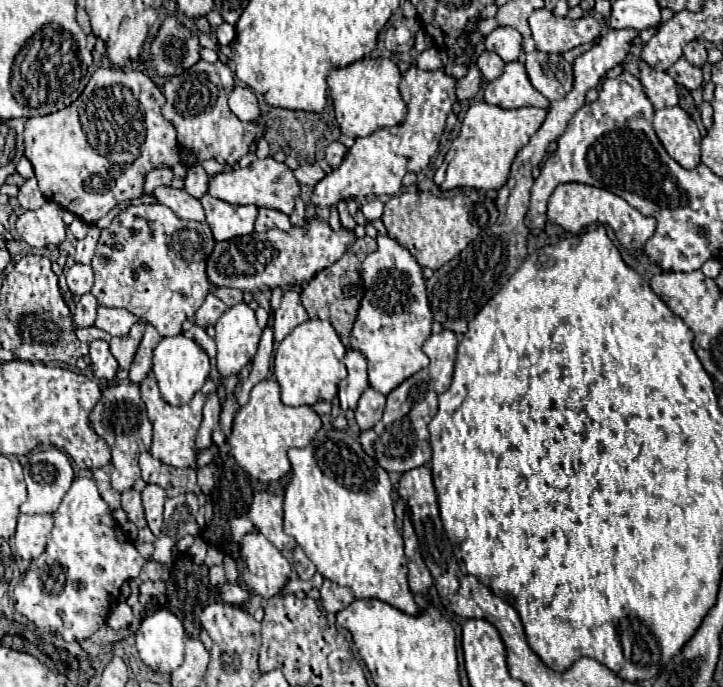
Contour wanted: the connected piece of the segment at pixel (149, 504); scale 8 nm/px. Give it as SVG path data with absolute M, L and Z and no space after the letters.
M147 484L141 494L143 494L143 508L145 508L147 524L151 532L157 536L163 526L163 504L167 500L165 490L157 484Z

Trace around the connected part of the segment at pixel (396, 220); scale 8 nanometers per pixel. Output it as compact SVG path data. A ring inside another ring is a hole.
M463 190L455 198L439 198L431 192L403 192L393 196L385 204L385 212L381 216L387 232L419 262L419 266L427 266L431 270L441 268L449 260L453 260L469 242L473 242L489 222L495 220L495 192L481 190Z

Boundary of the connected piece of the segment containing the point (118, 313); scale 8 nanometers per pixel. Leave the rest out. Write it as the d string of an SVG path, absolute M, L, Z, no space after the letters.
M99 306L97 312L97 322L95 326L109 332L111 336L127 336L129 328L139 322L137 316L133 316L131 312L127 312L125 308L107 308L107 306Z

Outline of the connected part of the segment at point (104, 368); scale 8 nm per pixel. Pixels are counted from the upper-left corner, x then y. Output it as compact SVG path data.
M95 340L91 342L91 352L89 352L89 358L91 358L91 368L93 368L93 374L101 380L111 380L115 378L117 370L119 370L119 364L117 360L113 358L113 354L109 352L109 344L105 340Z

